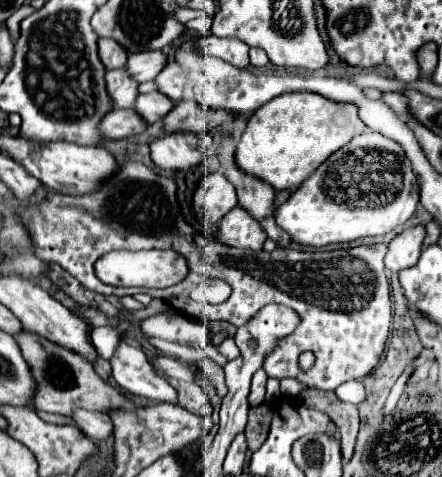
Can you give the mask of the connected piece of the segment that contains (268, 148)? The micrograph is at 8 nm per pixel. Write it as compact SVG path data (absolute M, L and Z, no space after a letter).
M311 92L281 94L255 110L251 120L247 120L247 128L235 150L235 164L245 174L271 184L277 192L291 192L339 146L345 146L363 130L367 130L367 126L361 124L361 118L351 104L327 102L327 98Z

